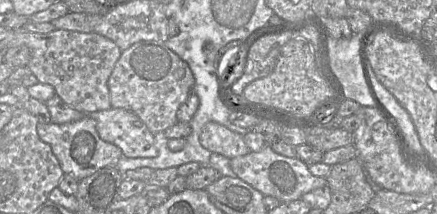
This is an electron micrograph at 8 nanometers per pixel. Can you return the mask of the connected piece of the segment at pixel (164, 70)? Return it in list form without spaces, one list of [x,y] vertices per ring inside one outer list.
[[[141,41],[133,44],[122,54],[108,80],[112,108],[125,109],[136,114],[156,134],[177,123],[177,110],[193,91],[195,79],[189,65],[170,50],[165,42]]]

